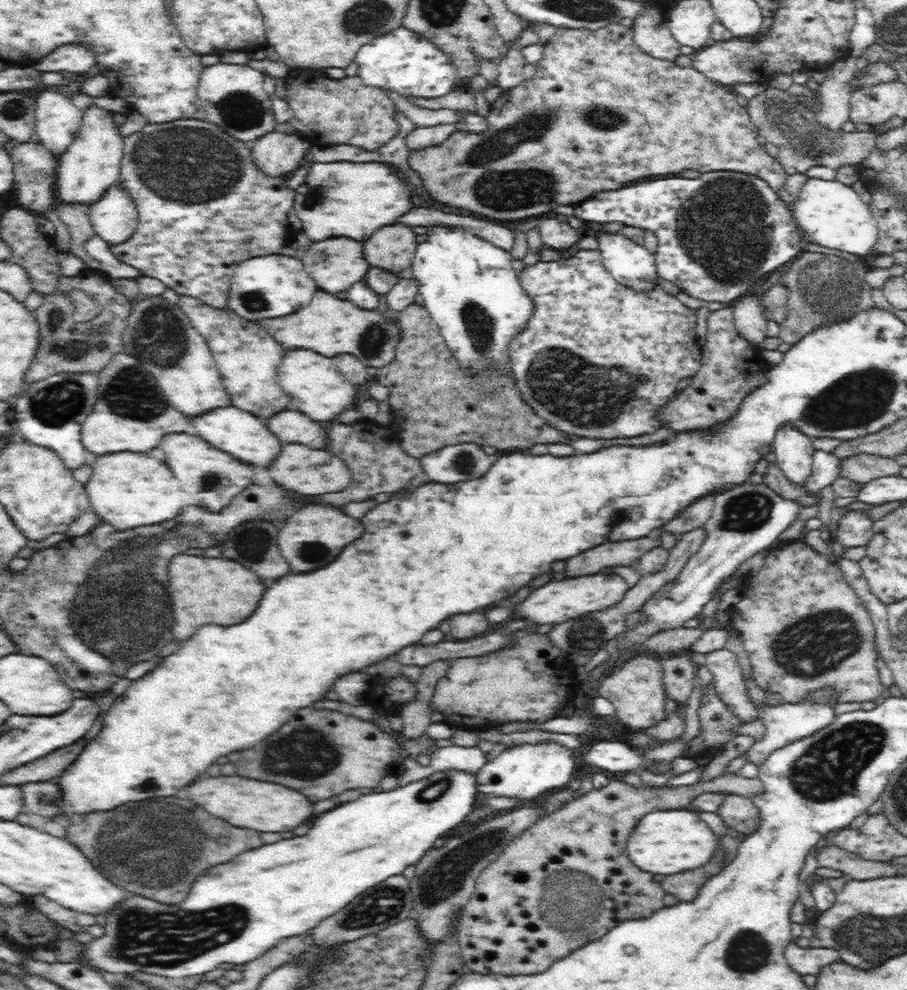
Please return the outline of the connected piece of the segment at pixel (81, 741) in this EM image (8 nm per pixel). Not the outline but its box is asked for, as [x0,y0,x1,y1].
[3,738,92,785]

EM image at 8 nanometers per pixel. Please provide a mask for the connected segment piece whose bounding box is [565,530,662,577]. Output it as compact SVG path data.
M656 530L638 538L608 541L568 559L565 571L567 576L577 577L595 575L602 568L629 566L658 546L662 546L662 538Z

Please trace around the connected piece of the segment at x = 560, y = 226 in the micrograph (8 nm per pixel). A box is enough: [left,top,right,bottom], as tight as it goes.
[535,215,579,250]

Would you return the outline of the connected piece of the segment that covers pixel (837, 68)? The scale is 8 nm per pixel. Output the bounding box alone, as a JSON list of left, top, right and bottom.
[817,53,858,130]

